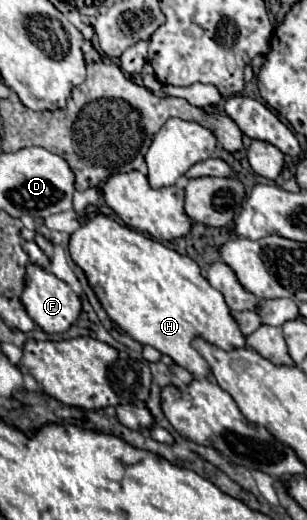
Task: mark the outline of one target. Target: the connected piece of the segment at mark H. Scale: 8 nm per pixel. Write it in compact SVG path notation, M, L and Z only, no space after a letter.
M88 208L82 230L76 230L70 238L70 254L84 270L108 316L134 340L168 354L192 376L212 378L210 366L192 346L194 338L202 338L228 352L248 348L246 336L232 318L222 292L202 278L192 258L180 256L162 242L106 218L96 208Z

